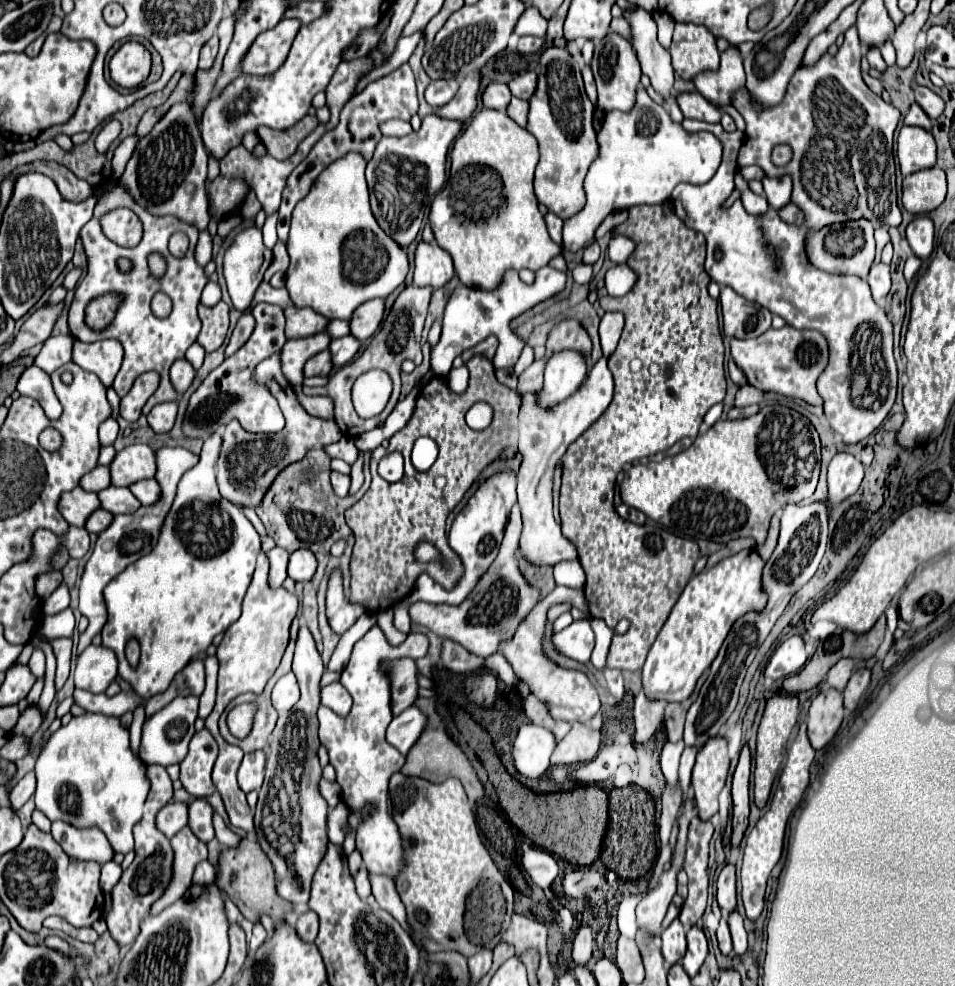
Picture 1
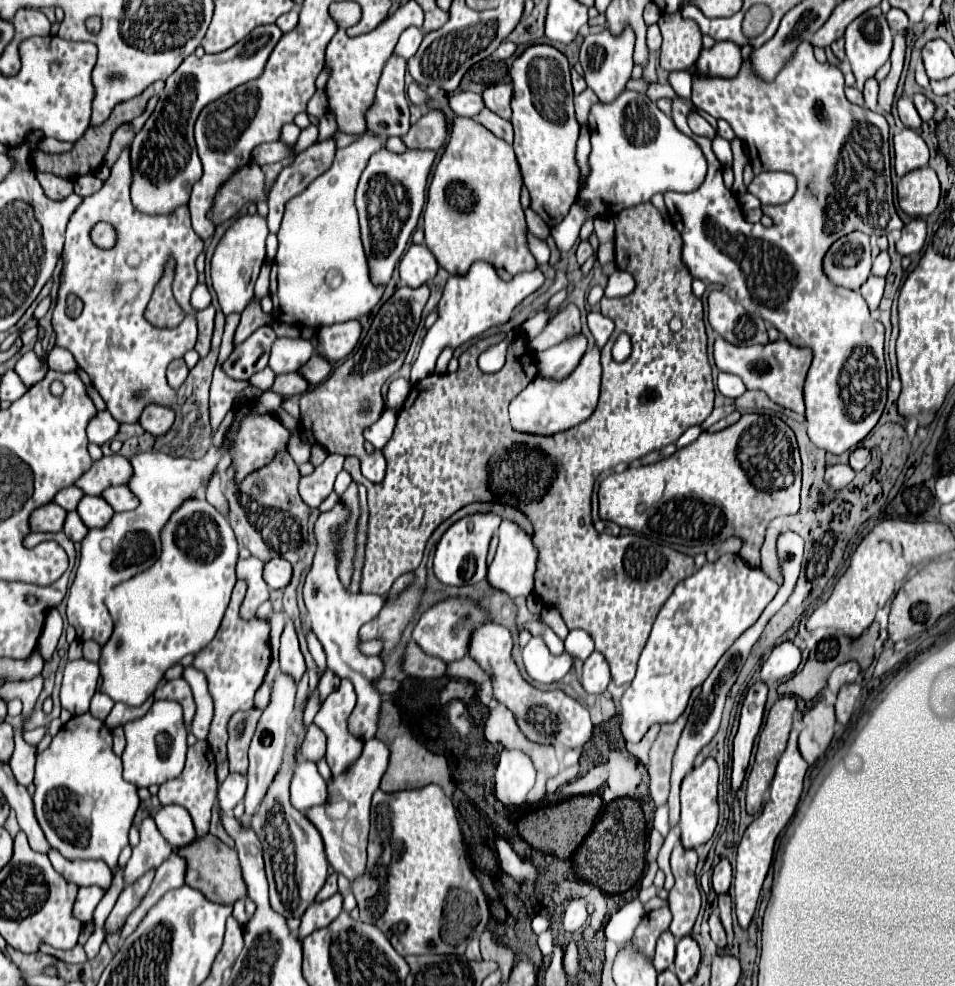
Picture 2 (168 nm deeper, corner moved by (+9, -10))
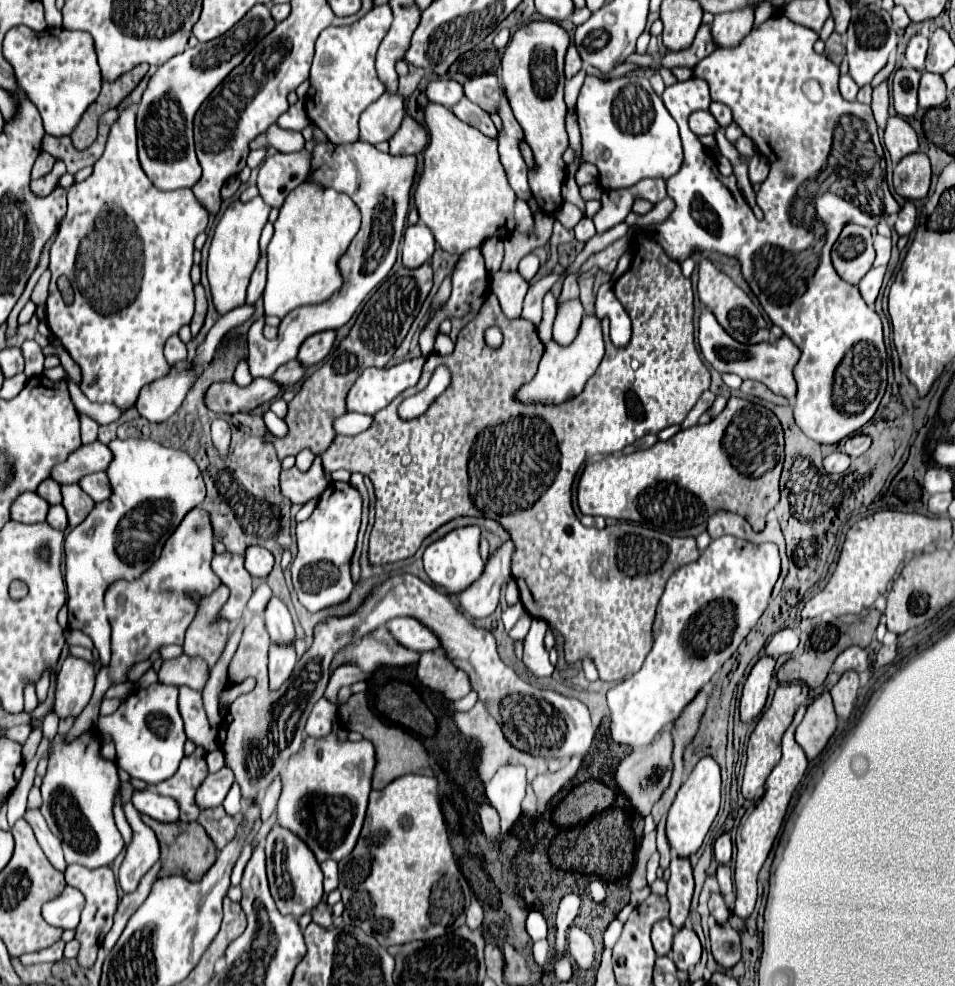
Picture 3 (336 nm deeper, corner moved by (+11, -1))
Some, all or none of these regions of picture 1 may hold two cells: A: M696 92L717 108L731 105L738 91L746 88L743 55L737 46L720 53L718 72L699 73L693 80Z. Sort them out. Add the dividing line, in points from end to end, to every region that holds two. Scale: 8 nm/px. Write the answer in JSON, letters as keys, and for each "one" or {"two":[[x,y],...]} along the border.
{"A":"one"}

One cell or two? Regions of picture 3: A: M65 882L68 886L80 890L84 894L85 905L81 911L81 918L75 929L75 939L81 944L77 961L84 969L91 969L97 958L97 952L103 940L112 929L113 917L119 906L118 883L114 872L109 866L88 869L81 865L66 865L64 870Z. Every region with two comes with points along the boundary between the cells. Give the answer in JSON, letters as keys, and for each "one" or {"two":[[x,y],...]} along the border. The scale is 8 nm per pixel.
{"A":"one"}

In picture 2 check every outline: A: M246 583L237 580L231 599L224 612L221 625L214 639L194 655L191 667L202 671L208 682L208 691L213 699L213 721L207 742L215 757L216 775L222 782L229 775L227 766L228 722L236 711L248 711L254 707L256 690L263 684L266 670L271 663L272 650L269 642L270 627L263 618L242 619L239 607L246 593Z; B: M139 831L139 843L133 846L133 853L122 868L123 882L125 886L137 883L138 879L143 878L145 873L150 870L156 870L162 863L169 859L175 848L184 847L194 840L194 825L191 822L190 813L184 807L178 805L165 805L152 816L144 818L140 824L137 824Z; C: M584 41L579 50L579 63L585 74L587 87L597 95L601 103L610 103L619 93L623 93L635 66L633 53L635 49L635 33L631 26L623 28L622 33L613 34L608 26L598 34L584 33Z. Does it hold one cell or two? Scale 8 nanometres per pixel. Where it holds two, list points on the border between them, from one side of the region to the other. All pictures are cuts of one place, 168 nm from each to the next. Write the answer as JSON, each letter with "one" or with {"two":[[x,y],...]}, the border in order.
{"A":"one","B":{"two":[[153,817],[154,826],[173,849]]},"C":"one"}

